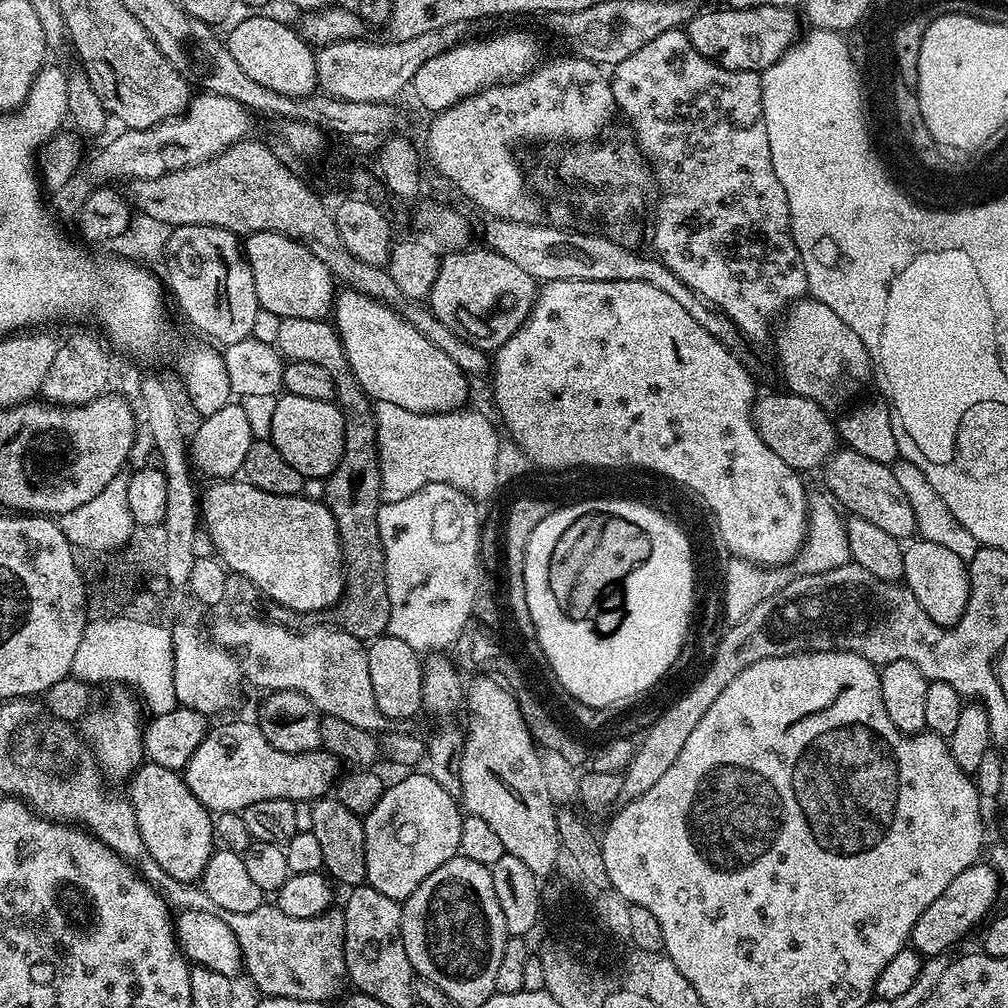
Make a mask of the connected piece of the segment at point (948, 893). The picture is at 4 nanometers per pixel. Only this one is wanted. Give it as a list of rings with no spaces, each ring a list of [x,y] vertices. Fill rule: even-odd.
[[[977,862],[970,865],[926,910],[922,910],[922,918],[914,922],[914,930],[910,937],[911,947],[921,956],[942,956],[949,950],[951,944],[956,944],[975,924],[983,925],[989,919],[992,907],[996,904],[996,895],[1001,895],[1000,878],[996,869],[988,862]],[[989,911],[989,912],[988,912]]]

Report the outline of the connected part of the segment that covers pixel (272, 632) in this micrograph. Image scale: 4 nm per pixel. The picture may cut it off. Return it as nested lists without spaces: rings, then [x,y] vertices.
[[[220,620],[210,628],[210,635],[238,662],[241,677],[247,683],[249,680],[256,688],[264,688],[265,693],[282,690],[297,692],[310,698],[317,713],[342,718],[342,722],[350,722],[350,726],[358,726],[373,734],[389,731],[390,721],[384,717],[382,710],[378,710],[378,702],[374,702],[374,686],[370,686],[365,641],[346,634],[339,626],[331,627],[291,632],[290,629],[283,628],[280,624],[271,624],[268,620]]]

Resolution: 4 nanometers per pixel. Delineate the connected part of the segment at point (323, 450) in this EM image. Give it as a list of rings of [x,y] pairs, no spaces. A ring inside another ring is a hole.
[[[283,393],[277,397],[269,439],[284,460],[305,478],[327,479],[345,448],[345,420],[338,404]]]

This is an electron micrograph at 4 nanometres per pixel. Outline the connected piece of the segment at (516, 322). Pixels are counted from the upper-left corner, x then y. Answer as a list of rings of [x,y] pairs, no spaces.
[[[469,246],[443,253],[438,278],[428,295],[432,313],[458,338],[478,346],[486,353],[495,353],[524,324],[532,301],[536,299],[538,282],[514,266],[510,258],[502,258],[487,246]]]

